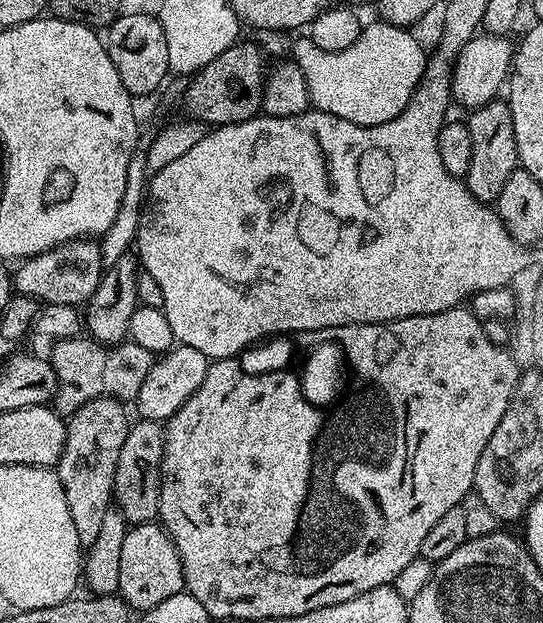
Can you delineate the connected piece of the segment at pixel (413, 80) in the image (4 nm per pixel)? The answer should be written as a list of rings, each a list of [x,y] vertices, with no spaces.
[[[375,22],[369,27],[361,26],[358,41],[350,49],[323,51],[307,37],[293,45],[291,58],[306,77],[306,89],[315,110],[342,117],[342,121],[354,121],[359,127],[373,127],[398,117],[406,109],[424,75],[424,47],[409,28]]]

